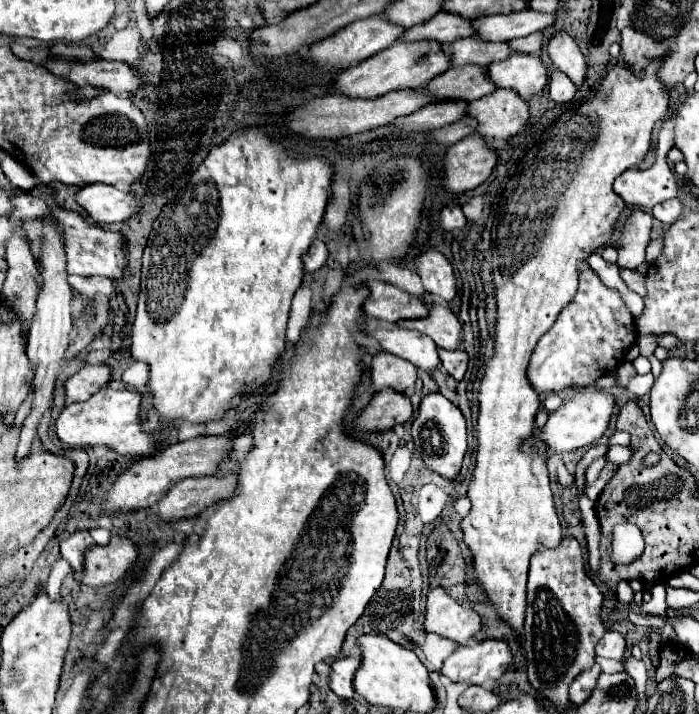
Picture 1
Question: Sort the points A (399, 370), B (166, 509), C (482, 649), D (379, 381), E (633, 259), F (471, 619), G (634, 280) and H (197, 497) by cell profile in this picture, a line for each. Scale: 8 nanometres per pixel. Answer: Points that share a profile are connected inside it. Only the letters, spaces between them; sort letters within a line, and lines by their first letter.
A D
B H
C
E
F
G

